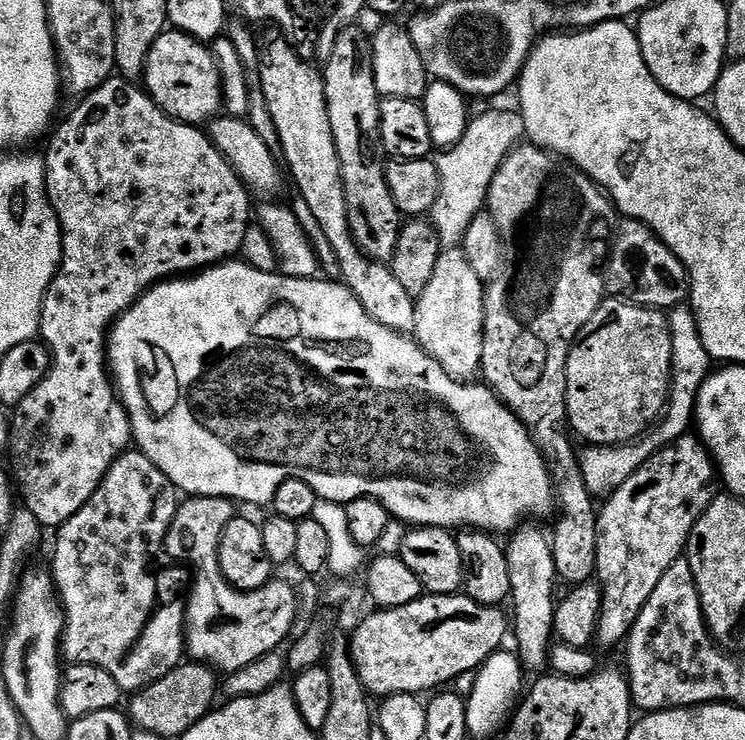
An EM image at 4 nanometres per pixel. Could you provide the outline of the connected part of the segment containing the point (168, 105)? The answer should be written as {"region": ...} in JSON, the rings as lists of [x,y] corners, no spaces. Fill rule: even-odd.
{"region":[[[165,30],[149,52],[146,91],[162,111],[185,124],[203,125],[221,111],[224,84],[220,81],[220,68],[208,48],[211,47],[207,43],[185,32]]]}

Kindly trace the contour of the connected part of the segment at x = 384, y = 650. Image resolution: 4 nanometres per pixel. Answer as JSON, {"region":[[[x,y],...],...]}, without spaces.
{"region":[[[424,594],[422,597],[408,605],[401,608],[385,608],[383,610],[372,610],[372,613],[365,615],[363,619],[355,625],[356,633],[350,636],[350,649],[353,660],[353,666],[356,667],[357,673],[361,678],[361,682],[373,697],[383,698],[385,696],[392,696],[396,692],[410,692],[413,694],[424,694],[427,688],[431,690],[439,689],[439,684],[451,685],[460,674],[467,671],[474,671],[480,669],[487,659],[494,653],[501,651],[505,647],[504,639],[509,639],[510,636],[510,620],[506,615],[504,617],[505,609],[500,606],[493,606],[491,604],[479,604],[474,602],[466,594],[453,594],[451,596],[434,596],[431,594]]]}

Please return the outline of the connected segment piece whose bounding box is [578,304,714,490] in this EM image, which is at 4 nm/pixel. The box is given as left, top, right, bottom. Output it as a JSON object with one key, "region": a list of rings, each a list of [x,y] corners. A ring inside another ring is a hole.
{"region":[[[686,304],[676,305],[669,313],[671,330],[672,384],[669,392],[668,407],[660,420],[652,426],[639,440],[623,445],[587,445],[579,451],[580,472],[583,474],[587,489],[611,489],[627,478],[632,477],[650,457],[687,435],[693,427],[698,392],[710,376],[713,360],[702,344],[701,334],[697,328],[696,316]]]}

